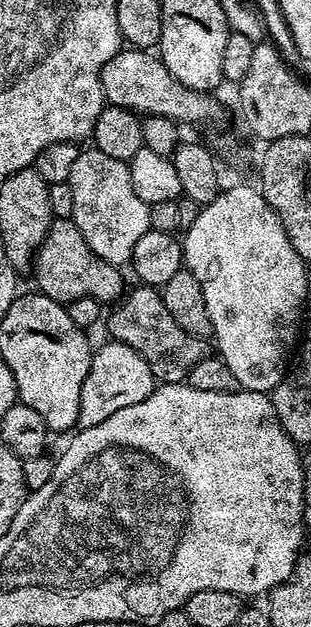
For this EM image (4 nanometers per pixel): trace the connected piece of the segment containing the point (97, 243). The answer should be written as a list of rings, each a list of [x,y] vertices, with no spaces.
[[[95,146],[87,150],[81,150],[78,154],[78,162],[74,162],[74,170],[70,170],[68,179],[70,194],[72,195],[71,220],[76,223],[82,238],[94,250],[96,254],[106,262],[117,266],[124,266],[129,263],[134,254],[134,246],[138,246],[138,238],[146,234],[152,227],[150,222],[151,207],[138,194],[134,194],[134,182],[130,182],[130,170],[125,161],[118,158],[110,158],[110,154],[102,154]]]

